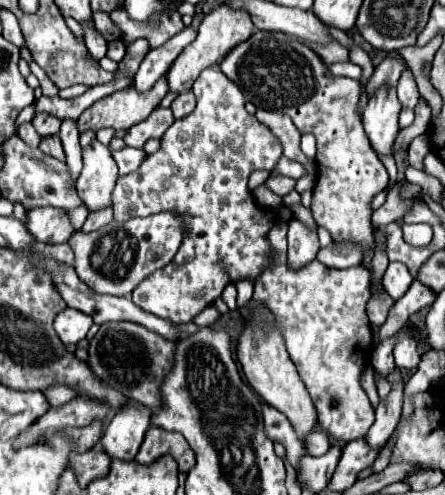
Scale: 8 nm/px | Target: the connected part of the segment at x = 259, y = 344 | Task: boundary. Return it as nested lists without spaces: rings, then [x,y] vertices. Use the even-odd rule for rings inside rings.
[[[262,312],[254,318],[254,324],[242,332],[236,352],[238,352],[238,362],[242,364],[244,376],[246,376],[248,384],[254,388],[254,392],[264,402],[268,402],[270,406],[280,410],[294,426],[294,432],[298,434],[298,438],[304,442],[304,438],[308,438],[308,434],[318,424],[318,416],[316,416],[314,404],[310,402],[310,396],[306,394],[306,388],[302,386],[302,380],[298,378],[294,362],[290,362],[282,336],[272,326],[270,314]]]

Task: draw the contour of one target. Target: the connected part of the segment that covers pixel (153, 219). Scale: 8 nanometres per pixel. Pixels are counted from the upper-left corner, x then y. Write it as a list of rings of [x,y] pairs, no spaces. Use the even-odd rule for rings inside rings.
[[[158,212],[146,218],[132,218],[128,222],[112,222],[102,230],[84,234],[76,232],[68,244],[76,254],[74,270],[98,294],[130,294],[146,276],[164,268],[184,242],[184,220],[174,212]],[[120,268],[120,278],[118,278]]]

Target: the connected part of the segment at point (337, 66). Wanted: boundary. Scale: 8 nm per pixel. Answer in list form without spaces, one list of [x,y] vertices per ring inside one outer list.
[[[350,60],[346,62],[334,62],[334,64],[326,64],[328,72],[334,76],[346,76],[346,78],[354,78],[360,80],[362,78],[362,68]]]

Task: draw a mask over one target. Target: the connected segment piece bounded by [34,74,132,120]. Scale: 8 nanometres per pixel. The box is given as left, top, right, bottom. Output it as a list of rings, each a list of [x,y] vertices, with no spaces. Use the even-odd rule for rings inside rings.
[[[116,74],[112,82],[102,84],[102,86],[88,88],[82,96],[76,96],[76,98],[72,98],[72,100],[64,100],[64,98],[60,98],[60,96],[54,96],[54,98],[40,96],[40,98],[36,100],[34,108],[36,108],[36,114],[46,112],[46,114],[56,116],[58,120],[66,120],[66,118],[76,120],[76,118],[78,118],[86,108],[90,108],[94,102],[98,102],[100,98],[110,96],[110,94],[114,94],[114,92],[118,92],[118,90],[124,90],[126,86],[130,86],[130,82],[132,82],[130,78],[124,78],[124,76]]]

